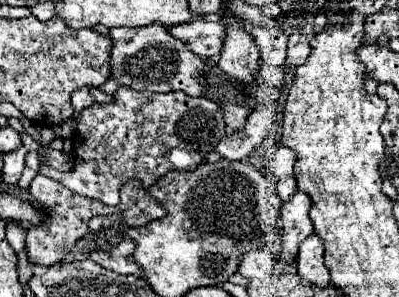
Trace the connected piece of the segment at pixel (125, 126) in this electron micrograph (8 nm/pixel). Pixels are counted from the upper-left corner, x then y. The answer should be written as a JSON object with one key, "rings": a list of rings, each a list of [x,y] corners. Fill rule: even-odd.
{"rings":[[[121,87],[117,91],[117,103],[93,103],[81,113],[73,137],[73,169],[57,173],[41,165],[39,173],[79,195],[117,205],[119,187],[127,177],[139,177],[145,187],[151,187],[167,171],[195,171],[225,135],[223,109],[205,97],[189,97],[185,93],[145,95]]]}

